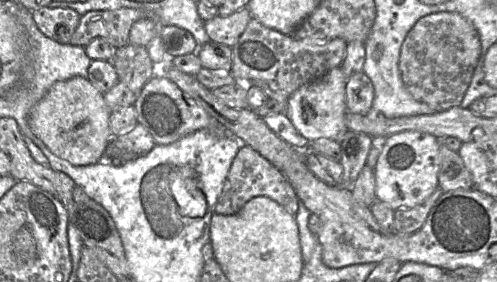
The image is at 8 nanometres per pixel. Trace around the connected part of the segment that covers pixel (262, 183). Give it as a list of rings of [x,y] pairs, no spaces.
[[[242,144],[231,164],[222,193],[215,205],[215,213],[236,214],[248,201],[258,196],[271,198],[294,216],[298,212],[299,198],[283,173],[256,150]]]

